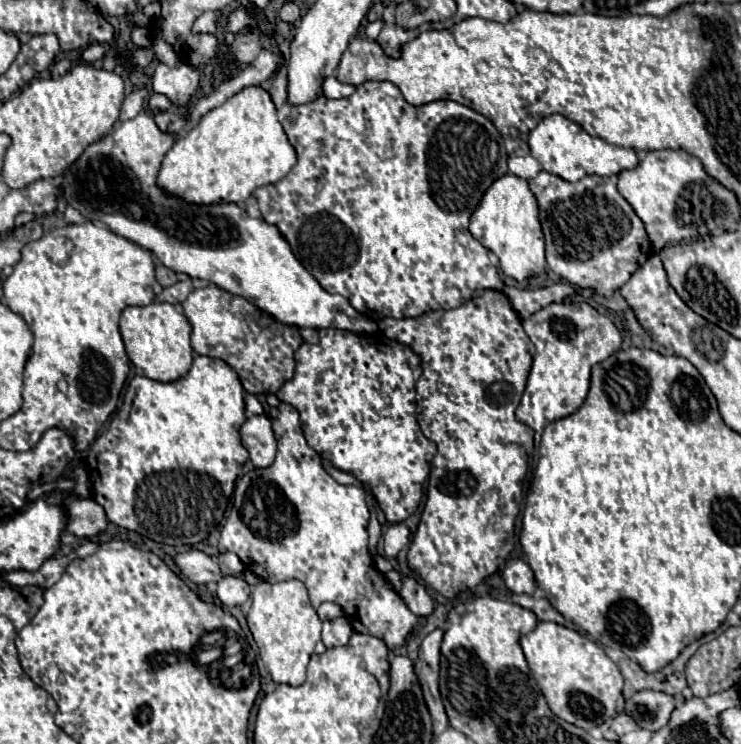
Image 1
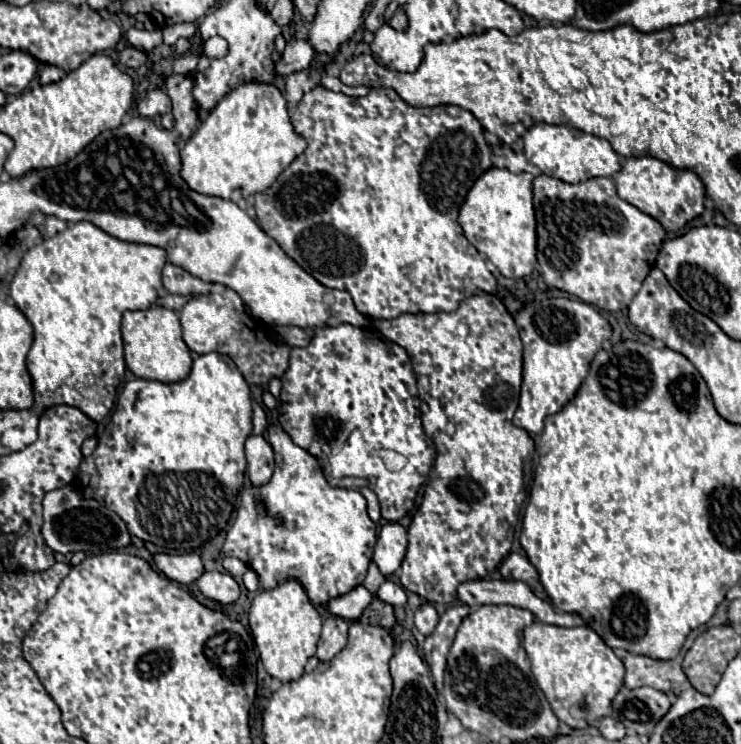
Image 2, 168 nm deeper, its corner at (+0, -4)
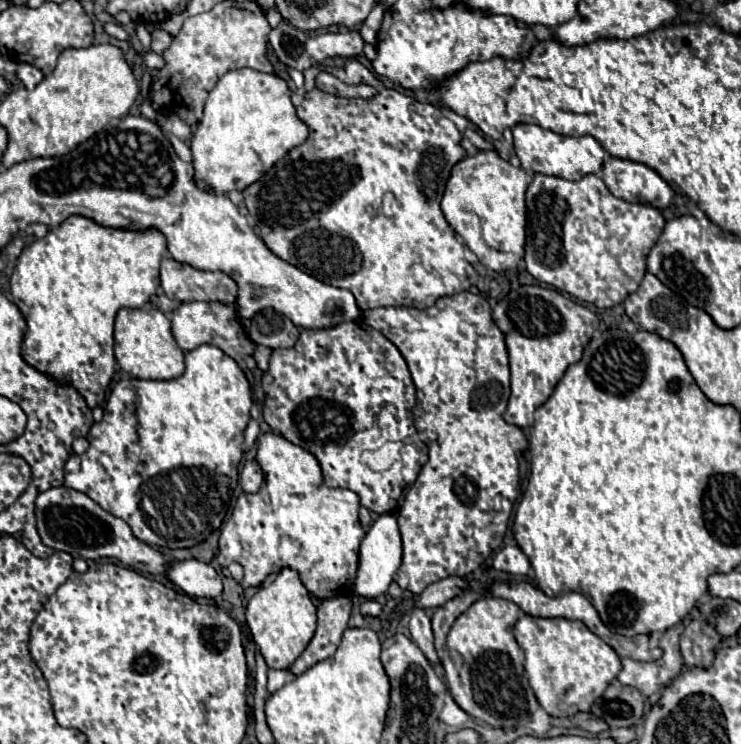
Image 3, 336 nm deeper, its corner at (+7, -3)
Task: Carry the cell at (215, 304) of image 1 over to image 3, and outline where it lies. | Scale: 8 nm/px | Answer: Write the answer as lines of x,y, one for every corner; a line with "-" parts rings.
186,302
180,304
172,314
172,334
182,350
194,350
200,344
214,344
222,352
226,352
230,358
234,358
240,366
244,364
244,358
254,354
254,344
244,332
240,318
236,314
236,308
224,306
220,302

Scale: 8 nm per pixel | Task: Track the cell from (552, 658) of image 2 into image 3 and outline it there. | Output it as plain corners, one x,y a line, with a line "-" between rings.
524,614
514,626
514,636
526,654
524,668
526,668
530,688
534,690
538,704
550,716
574,716
576,712
590,710
592,702
602,696
606,686
618,676
618,672
622,668
618,654
606,642
602,642
602,638
598,638
594,632
590,632
584,622
578,622
578,620
534,618
534,616

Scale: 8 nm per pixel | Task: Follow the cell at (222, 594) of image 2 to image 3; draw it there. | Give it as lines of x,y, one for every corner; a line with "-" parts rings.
196,558
172,562
166,570
166,578
192,598
216,598
222,594
218,572

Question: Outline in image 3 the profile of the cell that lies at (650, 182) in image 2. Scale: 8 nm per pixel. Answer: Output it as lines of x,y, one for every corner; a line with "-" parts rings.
610,156
602,166
602,180
616,198
650,204
660,210
670,206
674,196
674,190
652,168
632,160

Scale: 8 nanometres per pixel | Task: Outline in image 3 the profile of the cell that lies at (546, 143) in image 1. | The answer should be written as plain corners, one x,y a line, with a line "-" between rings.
518,124
514,126
514,150
520,158
520,164
526,172
560,176
566,180
580,180
586,174
600,174
606,152
600,142
592,136
562,136
552,130
544,130
536,124

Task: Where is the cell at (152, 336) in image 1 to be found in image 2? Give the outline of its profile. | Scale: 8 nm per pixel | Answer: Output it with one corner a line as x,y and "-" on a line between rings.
159,305
145,311
125,311
121,333
125,343
125,363
137,377
161,383
177,383
189,375
193,359
181,337
181,323
175,311

